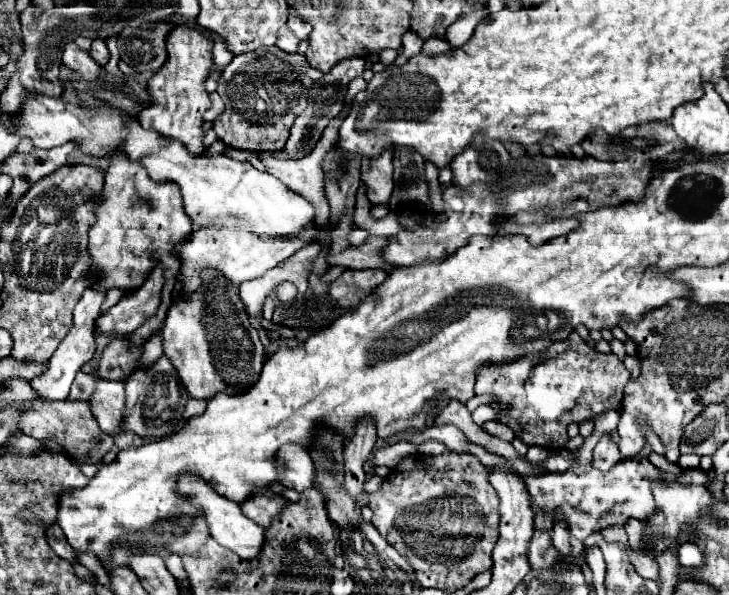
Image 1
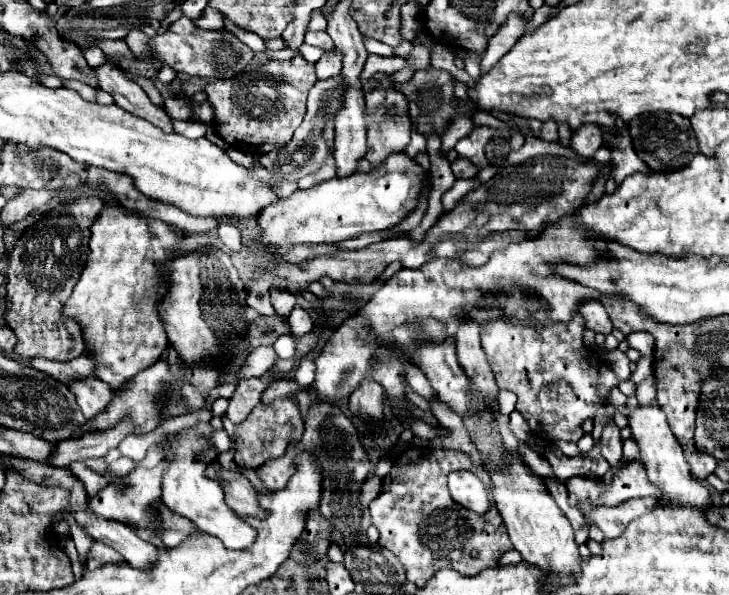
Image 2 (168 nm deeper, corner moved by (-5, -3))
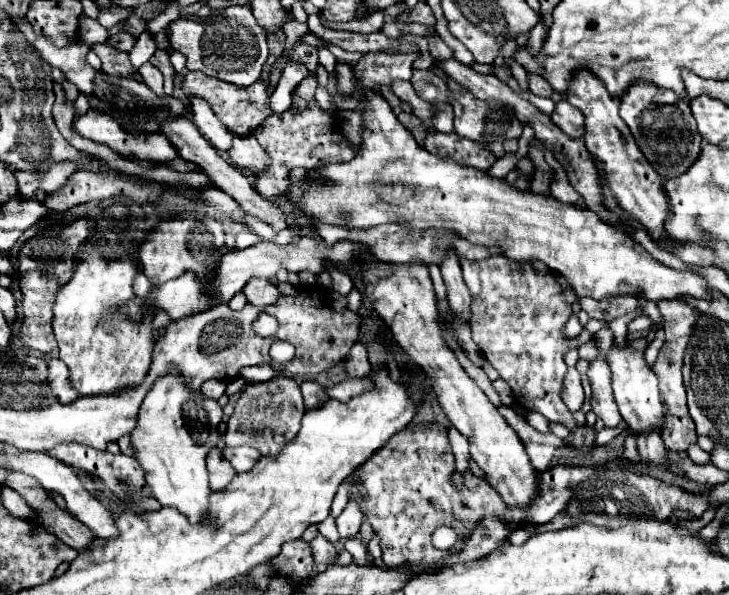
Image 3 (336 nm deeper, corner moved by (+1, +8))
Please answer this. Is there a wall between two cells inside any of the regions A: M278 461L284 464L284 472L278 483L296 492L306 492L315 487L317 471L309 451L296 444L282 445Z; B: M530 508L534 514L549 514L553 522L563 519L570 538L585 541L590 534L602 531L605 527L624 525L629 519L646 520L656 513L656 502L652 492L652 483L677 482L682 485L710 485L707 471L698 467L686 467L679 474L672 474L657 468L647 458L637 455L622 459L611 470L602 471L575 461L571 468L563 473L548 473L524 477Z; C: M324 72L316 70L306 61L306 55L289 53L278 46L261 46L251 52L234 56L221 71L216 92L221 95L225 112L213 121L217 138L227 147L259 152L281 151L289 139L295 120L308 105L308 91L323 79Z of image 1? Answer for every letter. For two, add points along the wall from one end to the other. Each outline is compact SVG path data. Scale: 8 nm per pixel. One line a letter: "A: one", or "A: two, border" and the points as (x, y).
A: one
B: one
C: one

